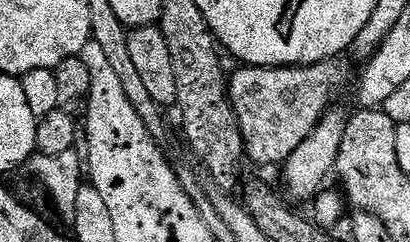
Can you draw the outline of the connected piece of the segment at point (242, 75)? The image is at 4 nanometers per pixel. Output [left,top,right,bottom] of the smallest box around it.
[228,61,345,166]

